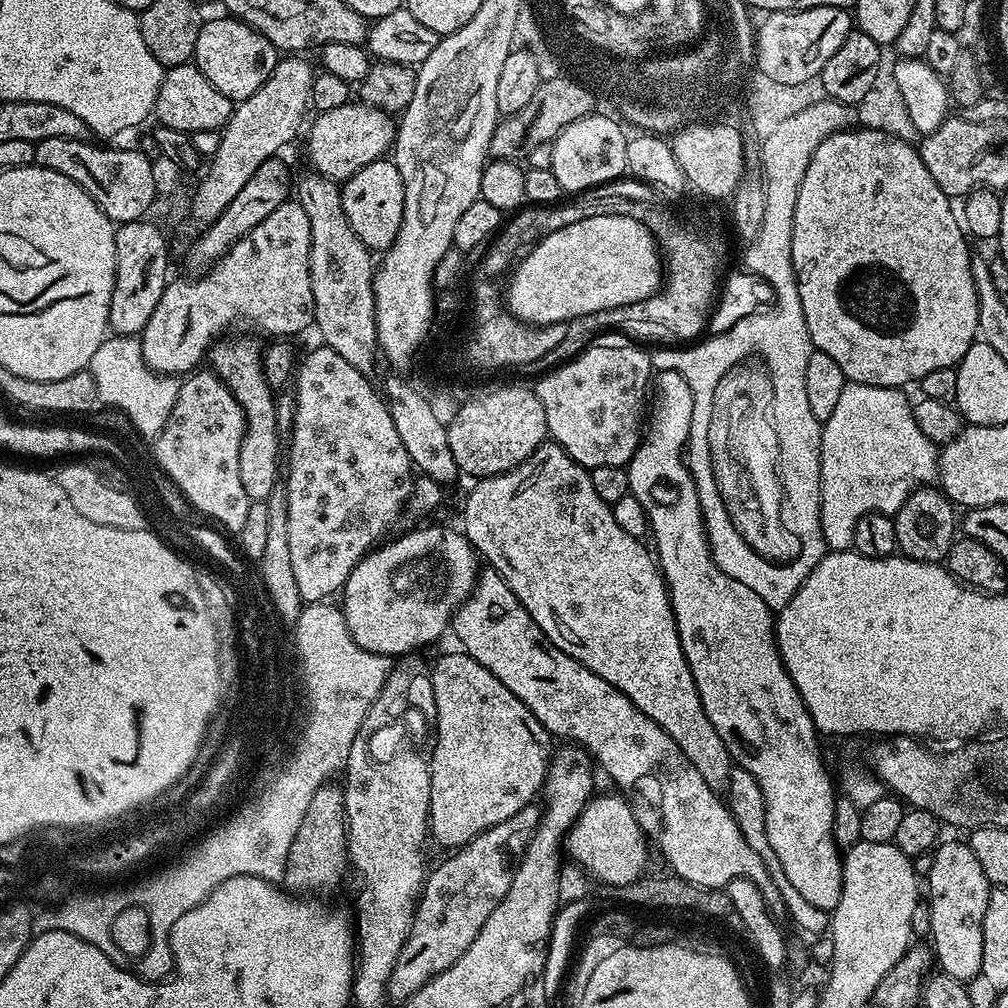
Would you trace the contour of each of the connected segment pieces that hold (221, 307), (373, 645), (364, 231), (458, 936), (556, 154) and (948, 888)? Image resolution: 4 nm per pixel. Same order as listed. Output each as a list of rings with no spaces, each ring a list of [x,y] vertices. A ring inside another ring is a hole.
[[[299,202],[280,204],[278,210],[274,210],[274,214],[270,214],[270,218],[265,218],[263,222],[258,222],[258,226],[254,226],[254,230],[250,230],[248,236],[244,236],[238,242],[234,242],[231,250],[223,258],[217,260],[203,276],[184,279],[188,280],[169,279],[168,285],[162,290],[162,298],[158,298],[158,306],[154,306],[150,328],[151,331],[156,331],[155,371],[163,372],[166,376],[179,377],[181,375],[180,372],[188,374],[193,370],[199,369],[213,343],[227,333],[224,331],[231,324],[249,324],[250,327],[257,328],[260,332],[265,332],[268,338],[296,338],[299,332],[304,332],[307,328],[311,329],[316,319],[316,315],[314,314],[314,290],[310,286],[310,218],[306,218],[306,210],[302,210]]]
[[[416,528],[380,547],[373,547],[349,574],[342,589],[342,611],[352,637],[360,646],[376,654],[397,658],[434,643],[444,631],[449,631],[456,611],[476,588],[482,564],[468,537],[463,531],[456,529],[455,532],[452,528]]]
[[[388,158],[375,160],[343,181],[342,210],[346,210],[346,222],[350,222],[354,234],[369,250],[380,254],[388,249],[398,238],[404,217],[404,187],[396,163]]]
[[[539,803],[528,804],[522,810],[518,810],[518,814],[506,818],[506,822],[498,822],[498,826],[490,826],[490,830],[478,834],[463,848],[455,849],[449,855],[452,856],[449,860],[442,861],[433,872],[431,869],[427,873],[424,889],[420,892],[420,899],[416,901],[412,929],[398,954],[398,962],[394,962],[394,970],[388,979],[387,999],[389,1001],[409,1000],[418,990],[422,990],[422,986],[426,986],[426,982],[433,976],[442,974],[450,966],[454,966],[458,962],[458,958],[462,958],[462,954],[468,949],[470,942],[474,942],[474,938],[478,938],[486,918],[490,918],[494,906],[498,906],[498,902],[502,902],[502,898],[506,898],[506,890],[510,890],[510,882],[514,878],[524,852],[528,849],[530,838],[536,835],[541,811]]]
[[[593,114],[570,122],[552,141],[552,173],[558,178],[561,193],[573,194],[597,189],[619,180],[625,175],[626,150],[629,137],[624,134],[621,121]]]
[[[963,839],[946,840],[931,853],[932,865],[926,874],[926,903],[932,923],[930,948],[943,975],[969,982],[982,970],[982,917],[986,915],[990,885],[972,847]]]

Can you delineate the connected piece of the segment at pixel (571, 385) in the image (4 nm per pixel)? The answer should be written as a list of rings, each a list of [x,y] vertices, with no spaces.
[[[620,340],[617,344],[594,342],[580,355],[572,357],[559,368],[551,369],[547,374],[549,376],[542,377],[534,384],[534,391],[542,402],[542,410],[546,410],[548,436],[561,444],[566,454],[570,454],[570,458],[574,458],[574,462],[583,468],[591,470],[598,466],[627,466],[638,450],[646,428],[646,405],[654,380],[651,355],[628,340]]]

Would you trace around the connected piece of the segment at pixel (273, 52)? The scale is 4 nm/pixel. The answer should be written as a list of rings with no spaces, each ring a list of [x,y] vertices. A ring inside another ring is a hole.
[[[221,14],[217,20],[205,19],[200,25],[194,64],[230,101],[250,98],[250,94],[270,78],[277,59],[278,49],[261,32],[243,24],[235,16]]]

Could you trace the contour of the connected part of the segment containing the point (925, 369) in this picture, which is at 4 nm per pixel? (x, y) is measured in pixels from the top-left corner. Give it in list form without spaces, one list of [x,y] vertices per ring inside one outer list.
[[[857,127],[857,132],[845,130],[830,134],[814,150],[810,166],[800,183],[798,198],[794,206],[794,234],[792,235],[792,265],[798,286],[798,298],[802,302],[802,314],[806,322],[808,339],[815,351],[830,354],[838,366],[842,366],[845,381],[866,386],[883,388],[904,388],[915,385],[923,376],[933,370],[955,368],[972,344],[977,343],[980,331],[978,294],[972,273],[973,253],[968,253],[969,237],[958,219],[958,212],[952,209],[953,201],[941,190],[938,182],[930,178],[926,162],[922,162],[919,151],[907,139],[900,139],[890,133],[876,129]]]

